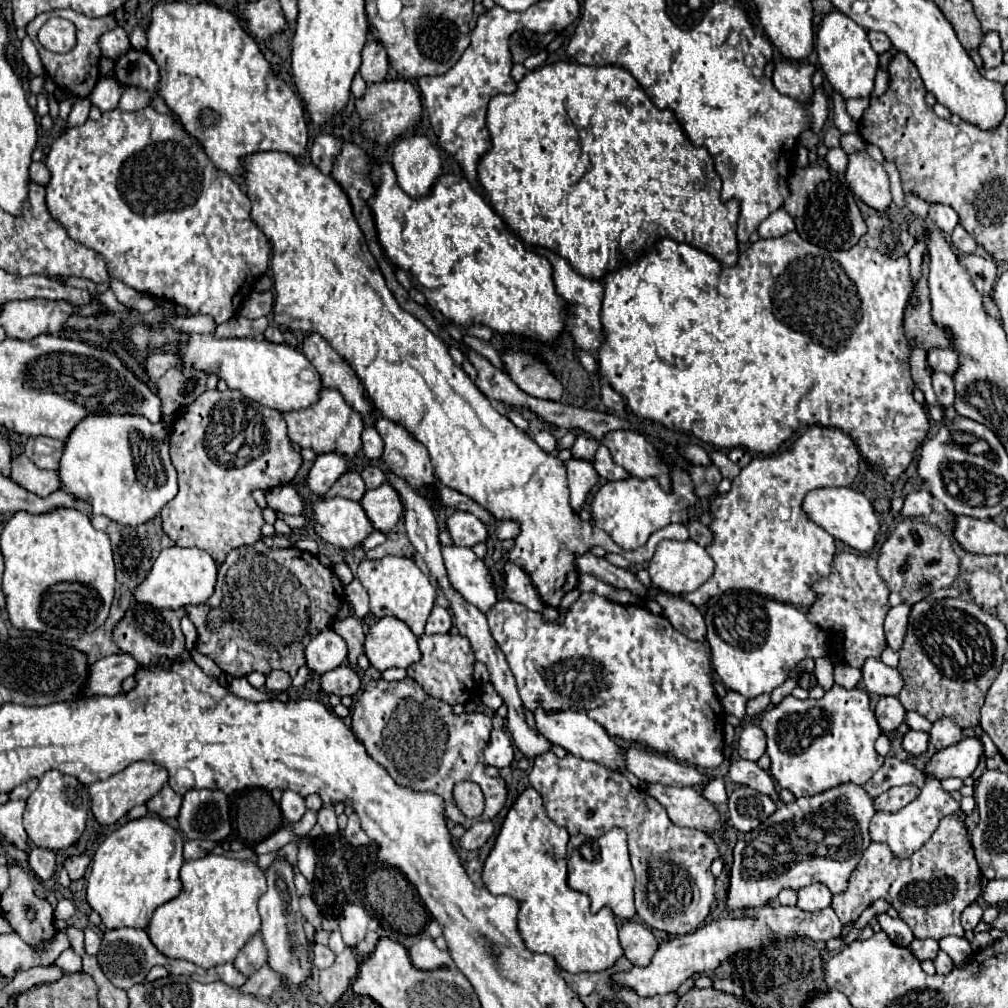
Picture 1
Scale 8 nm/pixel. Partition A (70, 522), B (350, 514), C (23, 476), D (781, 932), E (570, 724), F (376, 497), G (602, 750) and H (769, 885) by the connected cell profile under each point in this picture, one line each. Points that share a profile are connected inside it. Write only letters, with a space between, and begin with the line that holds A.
A
B
C
D
E G
F
H

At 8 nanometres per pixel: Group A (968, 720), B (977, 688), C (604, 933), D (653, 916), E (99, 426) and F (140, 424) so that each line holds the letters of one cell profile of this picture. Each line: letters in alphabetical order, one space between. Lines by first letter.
A B
C
D
E F

